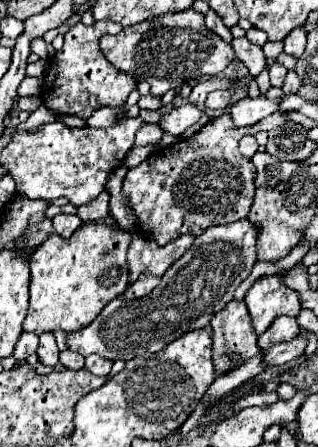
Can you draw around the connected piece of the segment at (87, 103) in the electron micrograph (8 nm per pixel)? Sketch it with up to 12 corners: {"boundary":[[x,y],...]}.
{"boundary":[[76,24],[50,60],[42,100],[88,118],[126,102],[136,80],[98,40],[122,26]]}

